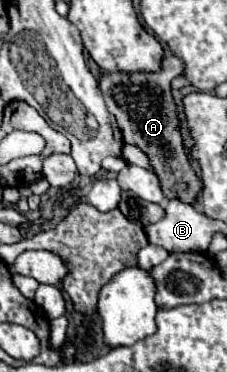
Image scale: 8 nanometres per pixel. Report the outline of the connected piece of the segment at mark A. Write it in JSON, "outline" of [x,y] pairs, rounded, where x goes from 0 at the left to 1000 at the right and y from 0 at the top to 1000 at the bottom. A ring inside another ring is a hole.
{"outline":[[[727,137],[709,196],[454,202],[436,218],[436,234],[454,245],[471,293],[515,320],[515,336],[542,358],[551,384],[586,384],[656,417],[665,444],[674,444],[683,465],[700,470],[700,492],[709,492],[727,530],[736,535],[789,530],[815,546],[850,546],[877,524],[885,492],[859,470],[833,417],[806,401],[797,358],[780,352],[780,304],[771,304],[753,239],[744,239],[744,223],[780,202],[806,202],[806,164],[771,148],[753,148],[753,137]]]}

